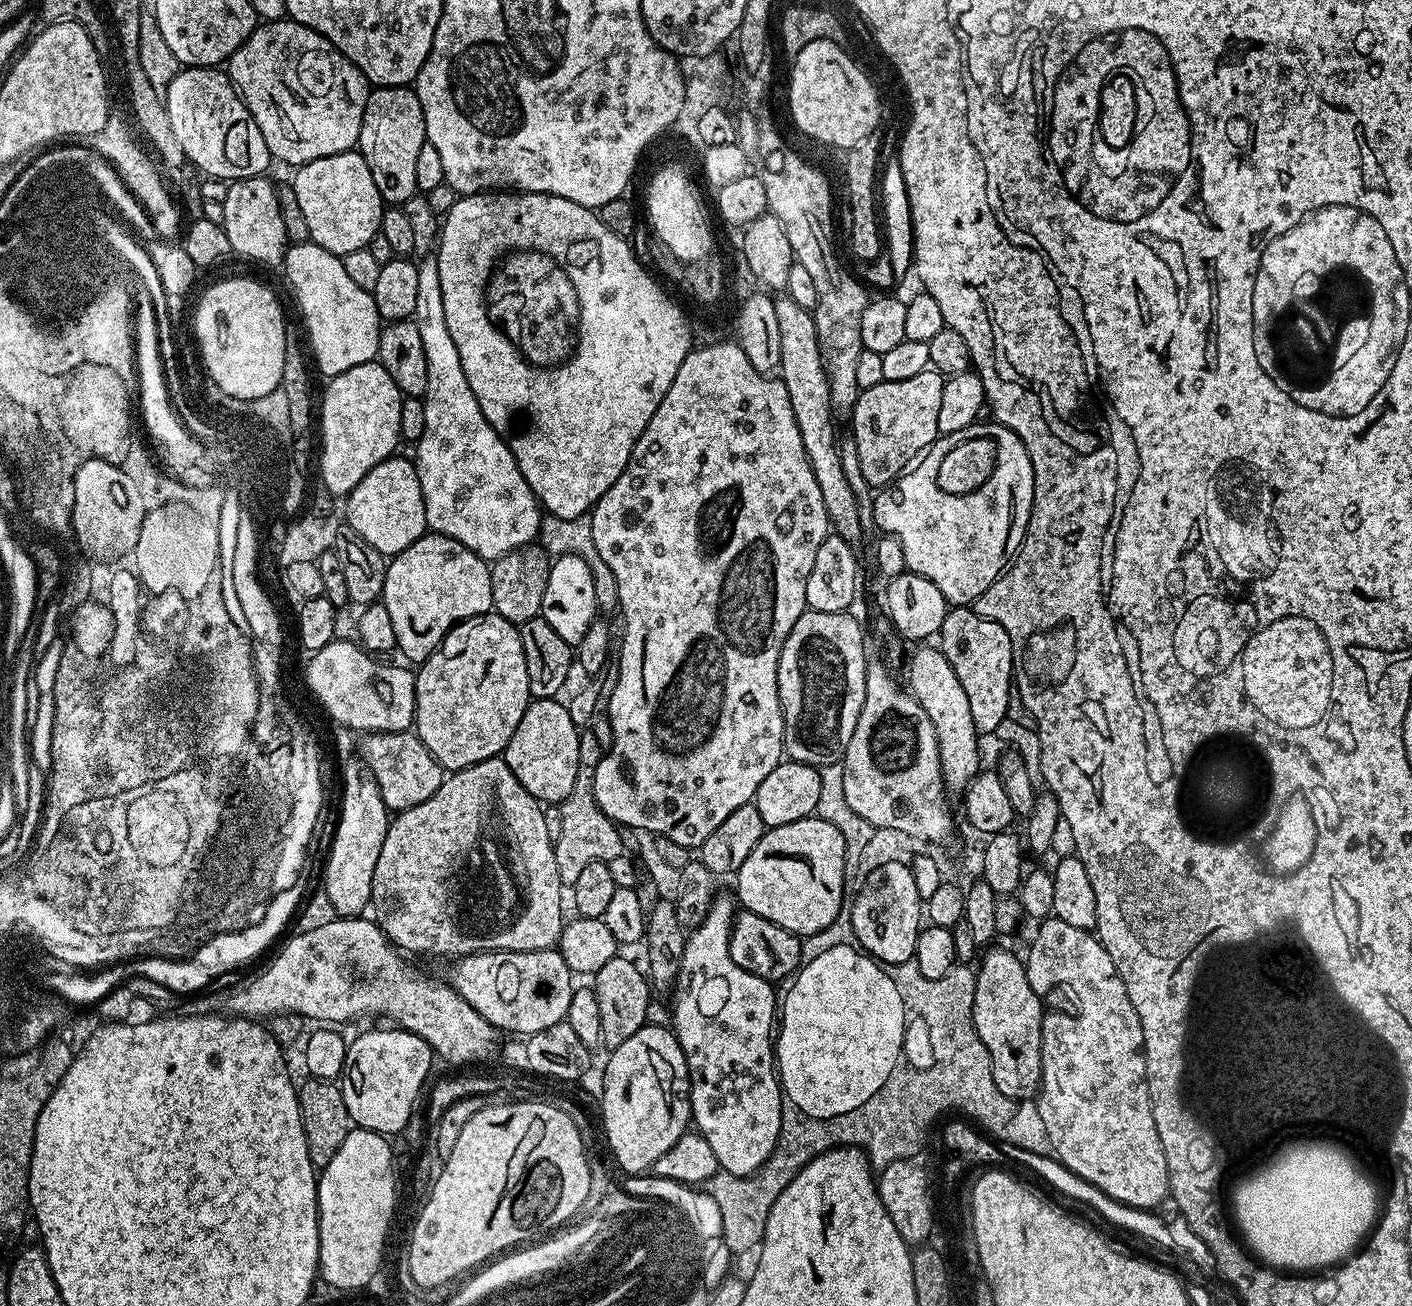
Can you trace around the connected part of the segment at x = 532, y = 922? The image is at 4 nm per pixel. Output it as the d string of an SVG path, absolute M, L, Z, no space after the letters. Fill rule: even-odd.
M503 758L483 760L469 768L463 768L457 772L445 775L443 782L426 798L426 802L418 802L418 806L407 808L404 812L395 813L391 817L386 830L386 842L382 842L382 854L378 854L378 866L374 866L374 878L372 879L372 899L370 912L376 924L384 931L385 936L392 941L397 949L405 953L417 952L420 956L472 956L475 952L547 952L555 949L560 943L560 932L566 923L566 916L560 913L560 892L562 885L555 861L555 843L553 833L548 833L548 820L544 817L545 809L540 801L536 800L525 790L522 782L514 778L510 766L506 766ZM506 802L513 810L514 834L512 836L512 848L516 851L516 865L512 869L507 868L508 860L500 853L500 844L492 832L483 832L480 828L486 828L496 820L496 812L502 812L506 808Z

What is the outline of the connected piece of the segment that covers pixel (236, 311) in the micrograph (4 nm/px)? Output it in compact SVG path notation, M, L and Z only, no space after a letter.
M244 276L210 285L196 308L196 340L200 343L200 356L204 359L203 371L209 380L226 390L226 394L234 398L262 398L262 394L270 394L280 386L290 337L284 329L284 308L266 285L247 280Z

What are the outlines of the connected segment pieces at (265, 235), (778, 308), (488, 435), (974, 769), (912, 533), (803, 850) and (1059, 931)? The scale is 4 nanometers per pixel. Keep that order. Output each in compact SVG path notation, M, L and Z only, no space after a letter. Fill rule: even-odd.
M262 175L228 184L223 226L226 238L230 238L230 246L237 257L245 256L256 264L279 265L290 243L282 218L282 207L279 205L277 185L272 185L268 179L267 175Z
M784 292L775 295L773 300L775 302L774 312L778 319L779 342L781 343L778 376L786 386L786 392L790 397L790 406L795 414L795 422L802 437L803 450L806 451L807 461L810 462L811 470L814 471L815 481L822 492L823 505L826 506L829 523L835 535L842 537L848 543L857 543L856 540L858 538L861 539L864 533L861 530L861 518L858 516L856 495L850 488L849 479L846 478L845 471L842 469L838 435L836 436L836 428L834 426L834 409L830 402L829 380L827 374L825 374L825 367L822 366L821 351L818 350L817 331L814 328L811 311L798 306Z
M429 254L424 261L419 261L418 299L412 319L416 321L418 335L422 338L422 351L426 354L426 390L422 397L426 426L422 430L422 438L414 444L414 463L418 482L422 486L428 528L462 542L462 546L486 562L495 562L510 550L533 543L539 537L542 509L526 478L522 478L522 470L518 470L518 462L508 443L497 434L494 426L490 426L490 422L486 422L482 406L478 406L478 398L474 398L474 390L470 390L470 382L466 382L462 358L458 358L458 346L454 346L450 326L446 326L446 309L442 307L442 278L438 278L435 255Z
M916 646L912 657L908 660L907 691L926 710L930 722L934 722L934 734L938 734L938 750L940 751L940 769L944 775L944 787L949 793L963 793L974 777L980 775L980 744L974 726L974 717L970 714L970 702L966 698L966 690L962 690L962 682L958 682L958 674L954 674L954 666L946 662L944 653L936 646Z
M977 422L971 428L937 436L915 466L895 481L898 492L894 492L894 496L888 494L885 486L872 498L877 529L902 542L908 571L934 582L952 606L971 605L1004 575L1010 561L1020 550L1032 513L1034 466L1030 462L1030 454L1026 454L1026 446L1022 446L1016 432L995 422L987 423ZM970 436L990 441L994 458L992 474L972 492L942 492L936 480L942 464L940 458L952 444L964 444Z
M815 815L798 822L790 822L786 826L769 828L758 846L750 850L750 858L746 858L739 872L735 873L735 895L747 911L790 930L798 937L807 938L818 931L826 930L845 907L843 852L843 836L839 830L830 821L819 820Z
M1055 918L1039 921L1036 937L1028 948L1026 955L1026 967L1028 970L1028 981L1030 986L1041 998L1048 998L1051 992L1060 992L1066 998L1066 1014L1045 1013L1042 1030L1042 1078L1040 1079L1040 1091L1035 1097L1034 1103L1045 1122L1045 1134L1049 1136L1053 1144L1055 1159L1065 1165L1076 1176L1080 1176L1085 1183L1099 1188L1110 1199L1126 1204L1132 1208L1152 1210L1162 1203L1170 1194L1168 1186L1168 1163L1166 1154L1162 1150L1162 1142L1158 1138L1158 1126L1154 1126L1154 1114L1152 1103L1148 1097L1148 1075L1146 1074L1146 1062L1144 1061L1142 1026L1139 1025L1138 1014L1127 997L1126 986L1122 978L1115 970L1114 962L1100 944L1092 932L1078 930L1078 926L1070 926L1067 922Z

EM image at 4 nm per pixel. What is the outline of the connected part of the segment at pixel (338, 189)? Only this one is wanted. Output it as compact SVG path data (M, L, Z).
M359 151L330 154L299 165L295 172L296 177L290 180L290 185L306 218L311 243L341 258L359 248L367 248L380 231L386 205L378 194L378 186L374 186L370 166L366 166Z

